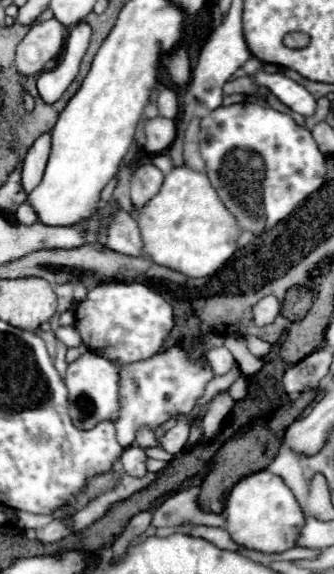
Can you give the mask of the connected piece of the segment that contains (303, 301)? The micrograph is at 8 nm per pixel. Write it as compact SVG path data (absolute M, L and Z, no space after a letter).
M293 287L293 289L287 291L287 297L283 301L283 315L287 319L291 319L291 321L299 321L299 319L303 319L307 315L313 301L315 301L315 293Z

